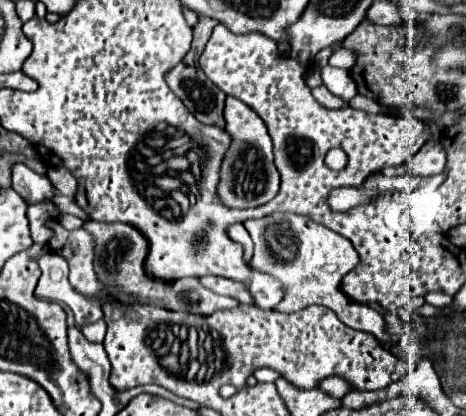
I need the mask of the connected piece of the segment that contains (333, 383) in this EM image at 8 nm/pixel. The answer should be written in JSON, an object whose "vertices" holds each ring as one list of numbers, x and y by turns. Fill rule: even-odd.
{"vertices":[[327,378,319,384,319,390,323,390,325,394,333,398,343,398,349,392,349,386,341,378]]}

